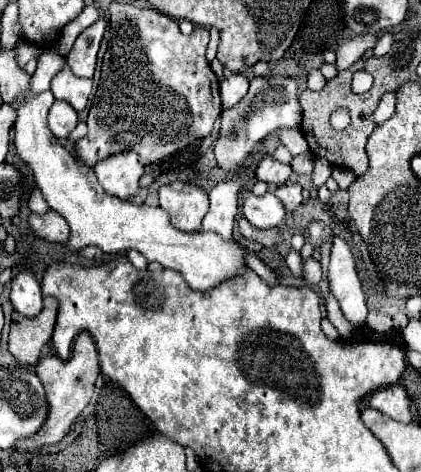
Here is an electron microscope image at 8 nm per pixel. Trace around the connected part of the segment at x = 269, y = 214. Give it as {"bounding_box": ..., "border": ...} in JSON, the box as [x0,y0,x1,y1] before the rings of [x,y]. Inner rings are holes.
{"bounding_box":[242,189,284,229],"border":[[[244,189],[242,193],[242,213],[244,217],[258,229],[272,229],[272,227],[282,227],[284,225],[284,205],[280,199],[276,199],[274,193],[266,191],[264,195],[256,197],[252,191]]]}

